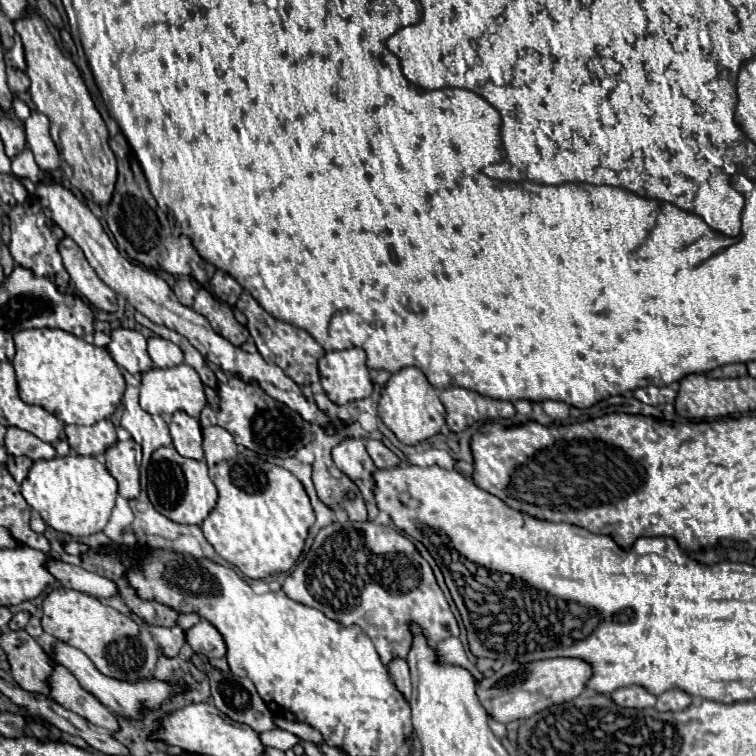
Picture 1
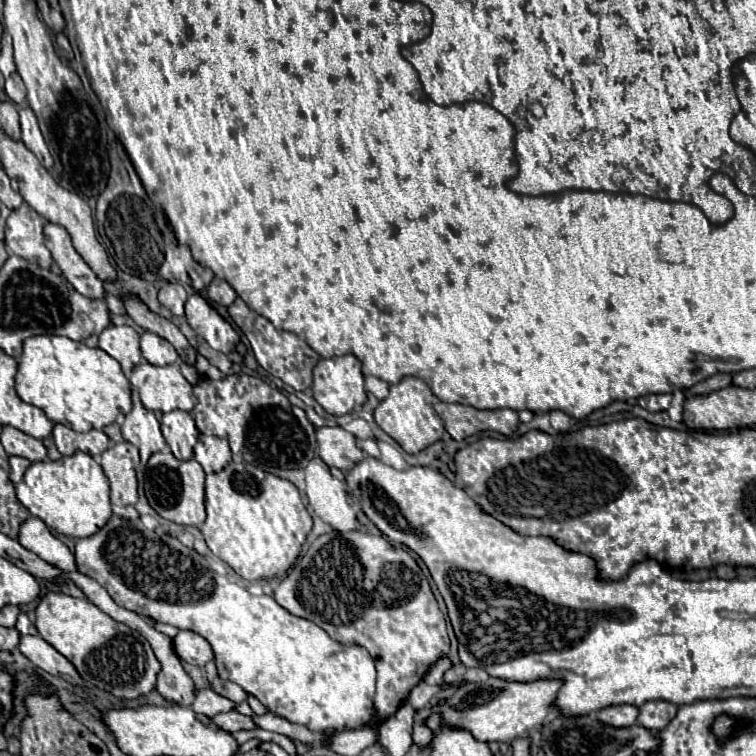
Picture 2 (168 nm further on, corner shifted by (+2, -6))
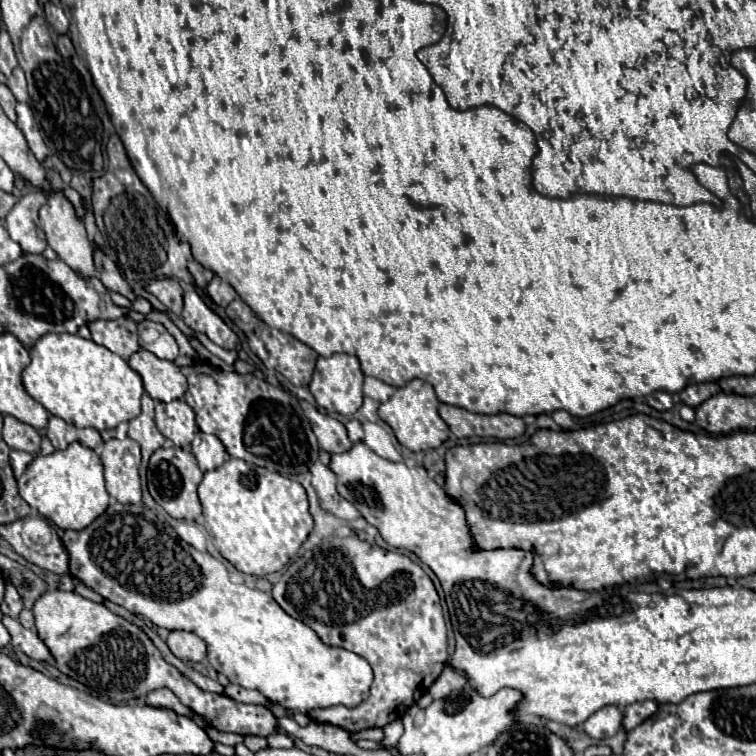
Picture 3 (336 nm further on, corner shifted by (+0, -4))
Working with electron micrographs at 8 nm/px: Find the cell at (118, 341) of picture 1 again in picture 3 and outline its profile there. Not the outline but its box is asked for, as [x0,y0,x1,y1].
[86,317,140,361]

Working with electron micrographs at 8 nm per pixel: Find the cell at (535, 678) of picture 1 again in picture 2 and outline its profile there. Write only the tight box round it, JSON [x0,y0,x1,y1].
[414,677,564,745]

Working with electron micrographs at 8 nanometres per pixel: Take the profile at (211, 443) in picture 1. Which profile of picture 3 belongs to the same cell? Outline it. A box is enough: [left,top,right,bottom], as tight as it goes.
[192,431,228,471]

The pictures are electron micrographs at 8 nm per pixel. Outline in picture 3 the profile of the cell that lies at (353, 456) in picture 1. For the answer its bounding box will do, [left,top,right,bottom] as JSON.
[300,401,352,453]

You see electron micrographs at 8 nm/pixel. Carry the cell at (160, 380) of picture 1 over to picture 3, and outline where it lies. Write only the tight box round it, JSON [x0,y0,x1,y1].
[128,349,188,403]

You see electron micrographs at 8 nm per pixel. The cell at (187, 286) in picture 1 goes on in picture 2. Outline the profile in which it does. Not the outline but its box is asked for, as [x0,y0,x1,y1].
[158,283,188,315]

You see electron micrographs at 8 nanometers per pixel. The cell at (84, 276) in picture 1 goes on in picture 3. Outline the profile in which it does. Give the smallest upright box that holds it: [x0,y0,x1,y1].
[40,191,94,277]

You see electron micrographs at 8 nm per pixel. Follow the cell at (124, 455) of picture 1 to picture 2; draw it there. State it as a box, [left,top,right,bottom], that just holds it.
[100,441,139,505]

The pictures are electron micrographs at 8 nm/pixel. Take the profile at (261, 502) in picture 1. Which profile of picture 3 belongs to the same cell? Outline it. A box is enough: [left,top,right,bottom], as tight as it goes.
[198,457,314,577]

